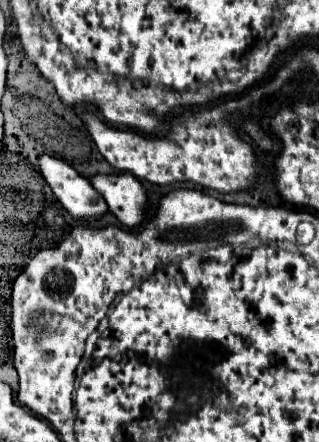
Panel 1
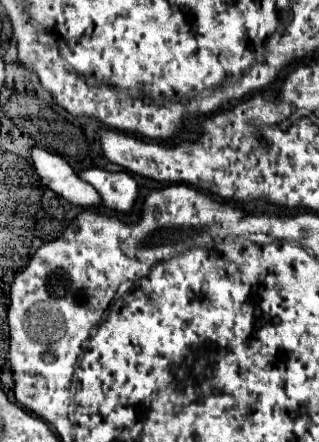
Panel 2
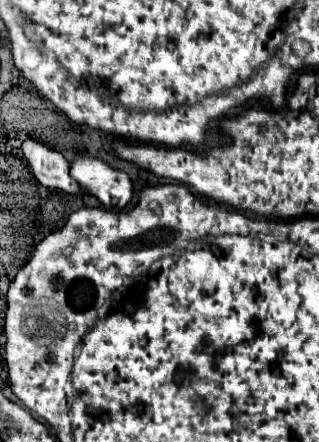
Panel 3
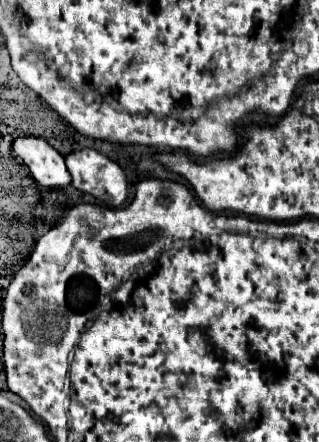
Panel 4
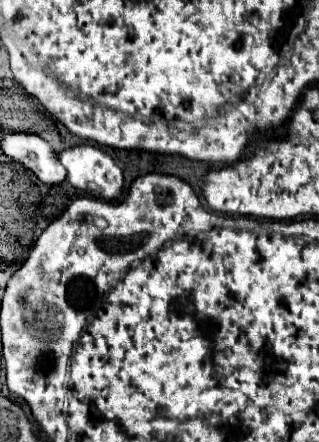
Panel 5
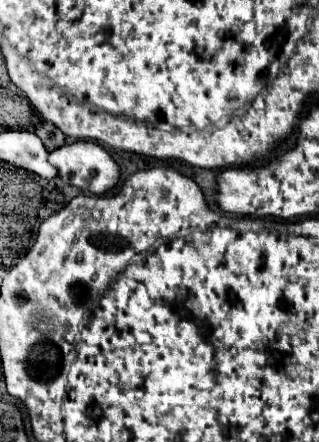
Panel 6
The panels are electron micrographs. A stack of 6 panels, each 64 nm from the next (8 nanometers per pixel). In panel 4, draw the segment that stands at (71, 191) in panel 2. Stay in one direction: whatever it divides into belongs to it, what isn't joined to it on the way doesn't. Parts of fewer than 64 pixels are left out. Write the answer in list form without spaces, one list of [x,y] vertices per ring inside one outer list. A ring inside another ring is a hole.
[[[18,136],[12,140],[10,150],[30,168],[38,184],[50,188],[62,188],[70,184],[70,172],[64,164],[62,154],[58,154],[44,138]]]

